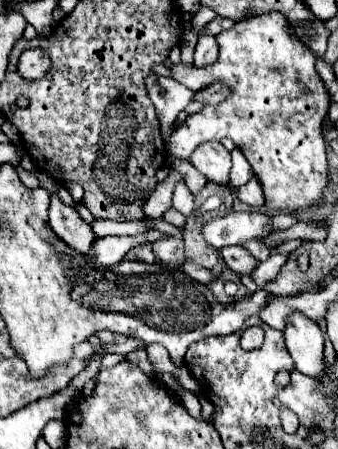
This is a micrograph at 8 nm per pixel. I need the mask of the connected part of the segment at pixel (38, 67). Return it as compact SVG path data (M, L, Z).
M25 51L19 59L19 73L29 79L41 79L49 71L49 55L45 51Z

